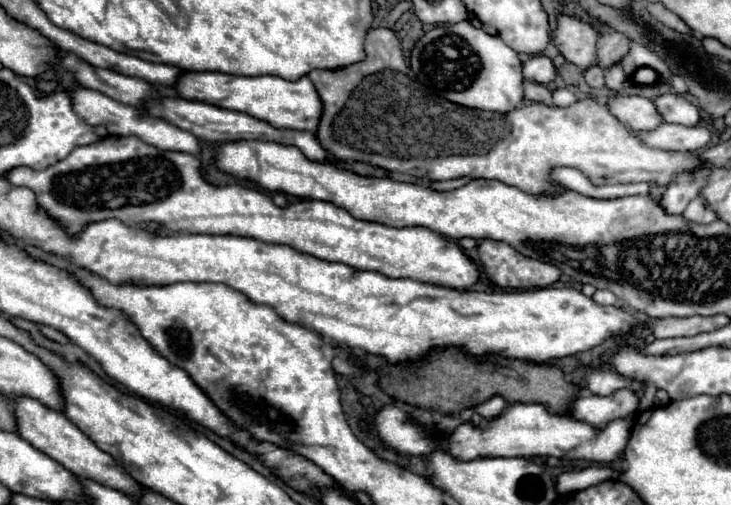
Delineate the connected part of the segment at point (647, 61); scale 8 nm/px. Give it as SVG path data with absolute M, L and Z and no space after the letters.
M634 41L630 43L630 51L624 55L620 65L624 67L628 77L640 67L652 67L660 75L660 83L670 83L672 73L666 67L666 63L662 63L662 59L658 59L658 55L654 55L654 51L650 51L648 47L642 47L642 45L634 43Z

